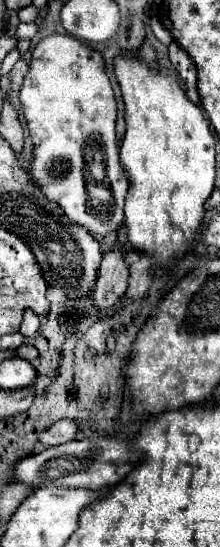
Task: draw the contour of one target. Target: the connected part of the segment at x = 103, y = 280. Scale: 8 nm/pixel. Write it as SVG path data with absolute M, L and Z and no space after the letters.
M116 241L112 249L102 257L92 301L96 307L114 307L128 287L128 263L124 261L124 249Z

